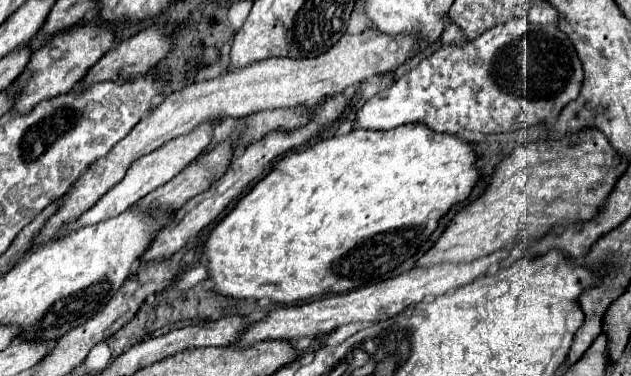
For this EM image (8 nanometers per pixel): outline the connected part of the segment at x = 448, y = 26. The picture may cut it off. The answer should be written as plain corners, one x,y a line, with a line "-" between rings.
445,16
445,34
441,36
441,40
445,40
445,46
465,46
469,44
469,38
465,38
459,30
457,24
453,24
449,20
449,16

